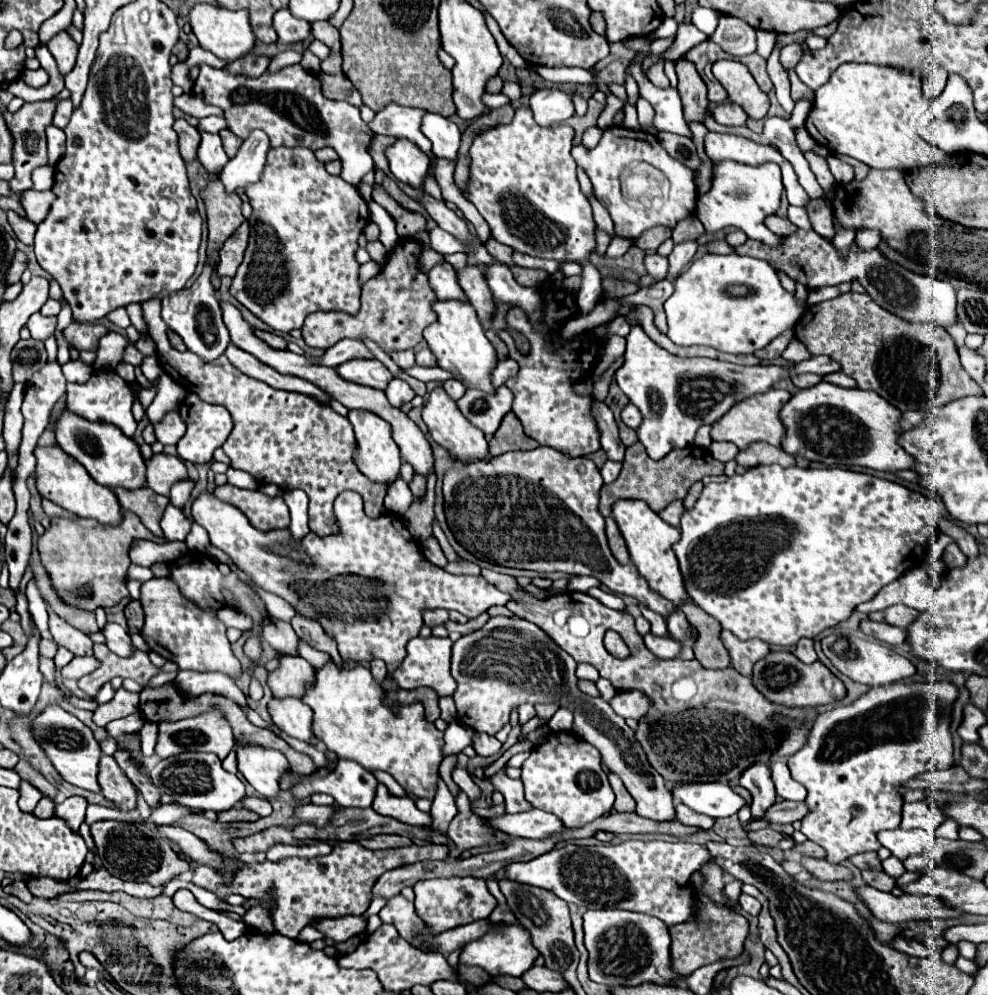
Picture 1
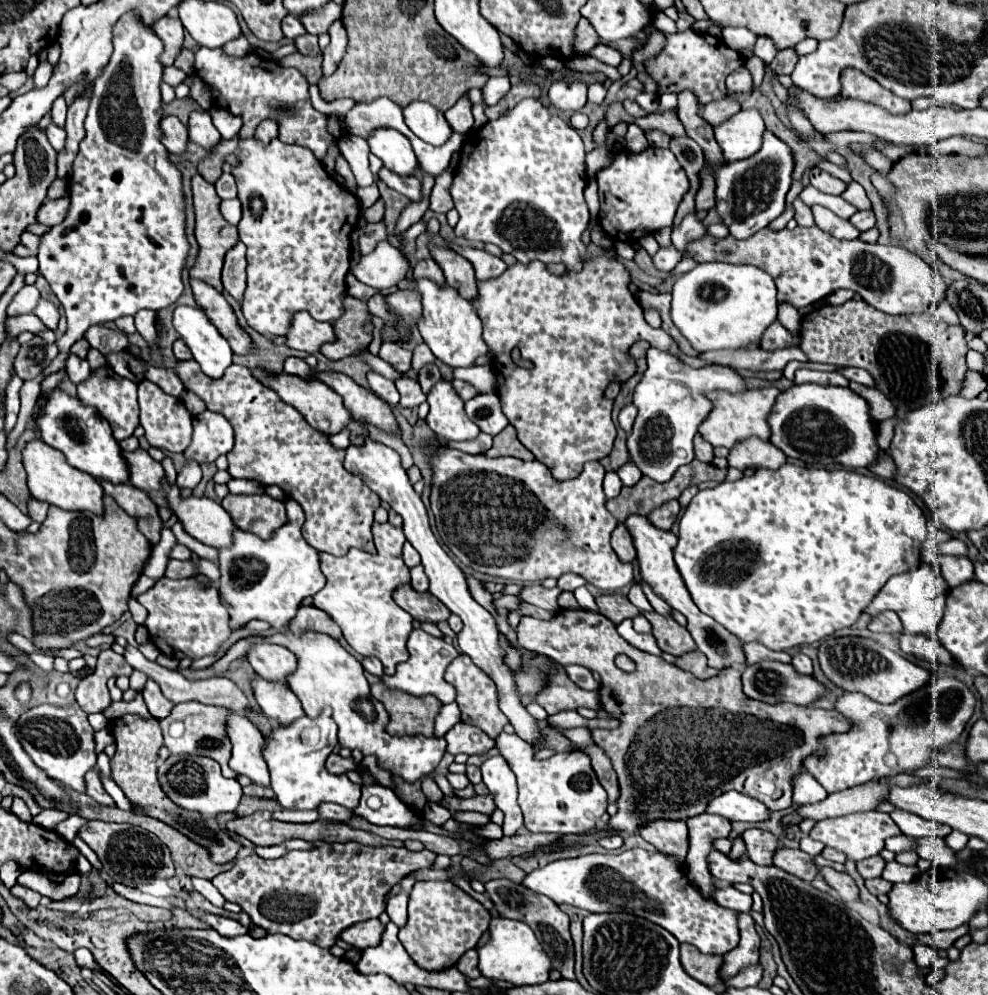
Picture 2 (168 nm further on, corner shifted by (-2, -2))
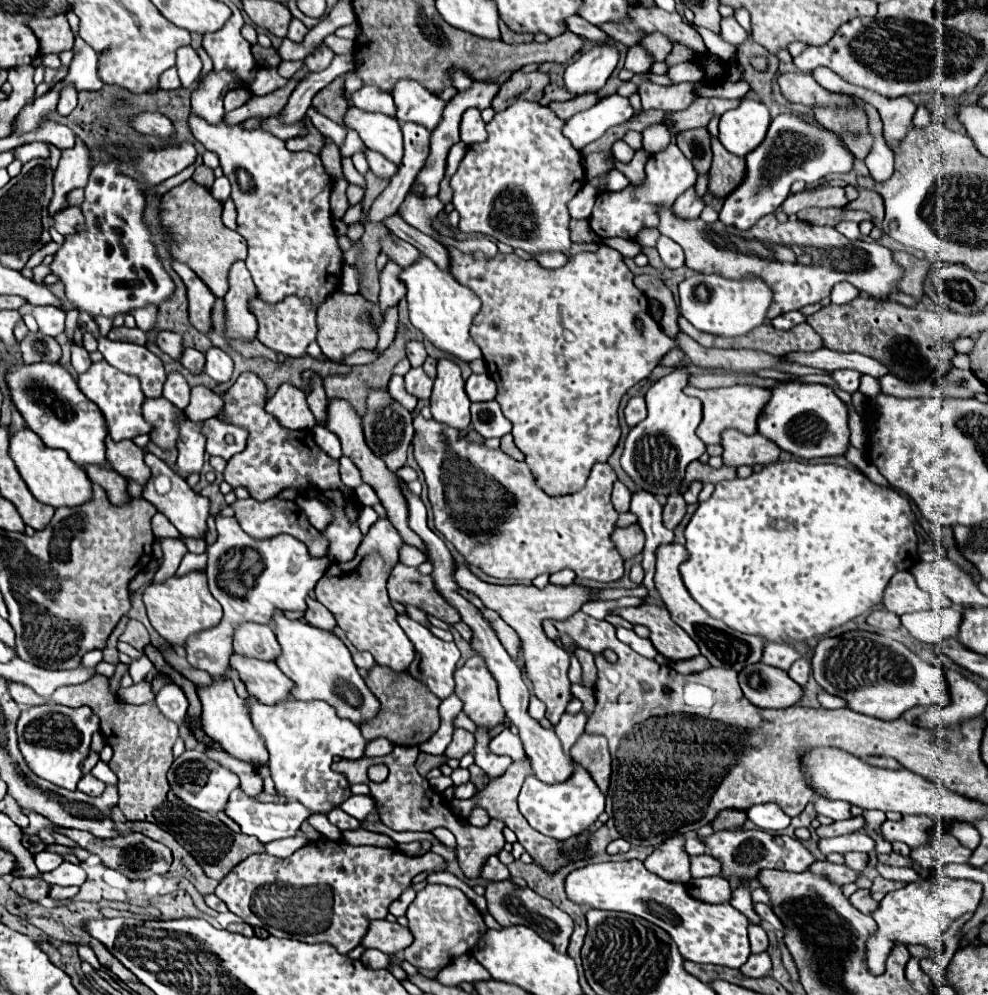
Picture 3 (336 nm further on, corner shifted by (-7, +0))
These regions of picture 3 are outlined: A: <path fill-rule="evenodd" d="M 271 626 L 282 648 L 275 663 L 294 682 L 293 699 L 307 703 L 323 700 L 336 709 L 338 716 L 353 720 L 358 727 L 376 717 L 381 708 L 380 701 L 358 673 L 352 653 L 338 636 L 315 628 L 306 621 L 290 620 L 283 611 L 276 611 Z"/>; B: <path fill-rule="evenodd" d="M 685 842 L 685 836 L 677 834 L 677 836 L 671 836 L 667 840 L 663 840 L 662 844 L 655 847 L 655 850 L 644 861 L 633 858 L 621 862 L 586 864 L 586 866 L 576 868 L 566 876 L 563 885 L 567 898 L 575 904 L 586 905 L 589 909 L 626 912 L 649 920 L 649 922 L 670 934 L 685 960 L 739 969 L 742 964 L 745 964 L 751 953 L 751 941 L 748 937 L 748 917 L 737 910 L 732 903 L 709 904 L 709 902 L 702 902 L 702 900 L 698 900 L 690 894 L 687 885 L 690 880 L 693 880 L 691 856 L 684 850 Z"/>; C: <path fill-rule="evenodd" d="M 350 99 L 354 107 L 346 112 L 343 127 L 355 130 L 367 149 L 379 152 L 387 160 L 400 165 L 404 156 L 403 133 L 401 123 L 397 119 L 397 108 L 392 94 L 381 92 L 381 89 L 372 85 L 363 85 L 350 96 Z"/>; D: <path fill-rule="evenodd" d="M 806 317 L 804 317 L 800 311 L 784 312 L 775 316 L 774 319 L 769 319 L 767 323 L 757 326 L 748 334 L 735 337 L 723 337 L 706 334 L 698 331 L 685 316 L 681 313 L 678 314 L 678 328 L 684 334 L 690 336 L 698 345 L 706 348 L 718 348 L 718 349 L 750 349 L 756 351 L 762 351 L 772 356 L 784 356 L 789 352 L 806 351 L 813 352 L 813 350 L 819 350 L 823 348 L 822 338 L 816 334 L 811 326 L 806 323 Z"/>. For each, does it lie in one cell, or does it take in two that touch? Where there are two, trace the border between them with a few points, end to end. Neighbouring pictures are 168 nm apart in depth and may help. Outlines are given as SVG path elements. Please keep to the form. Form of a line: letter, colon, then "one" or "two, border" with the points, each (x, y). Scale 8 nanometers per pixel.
A: one
B: two, border (644, 861), (643, 864), (648, 869), (661, 877), (687, 884)
C: two, border (354, 107), (358, 107), (363, 111), (389, 115), (396, 119)
D: two, border (804, 321), (784, 330), (777, 329), (767, 322)

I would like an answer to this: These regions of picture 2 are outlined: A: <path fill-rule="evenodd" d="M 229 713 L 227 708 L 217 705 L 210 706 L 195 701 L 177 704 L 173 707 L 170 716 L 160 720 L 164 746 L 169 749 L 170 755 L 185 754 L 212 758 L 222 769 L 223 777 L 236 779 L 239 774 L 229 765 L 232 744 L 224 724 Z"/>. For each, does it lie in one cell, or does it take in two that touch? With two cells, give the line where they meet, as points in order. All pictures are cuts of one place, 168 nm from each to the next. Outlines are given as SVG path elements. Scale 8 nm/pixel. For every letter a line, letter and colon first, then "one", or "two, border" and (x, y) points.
A: one

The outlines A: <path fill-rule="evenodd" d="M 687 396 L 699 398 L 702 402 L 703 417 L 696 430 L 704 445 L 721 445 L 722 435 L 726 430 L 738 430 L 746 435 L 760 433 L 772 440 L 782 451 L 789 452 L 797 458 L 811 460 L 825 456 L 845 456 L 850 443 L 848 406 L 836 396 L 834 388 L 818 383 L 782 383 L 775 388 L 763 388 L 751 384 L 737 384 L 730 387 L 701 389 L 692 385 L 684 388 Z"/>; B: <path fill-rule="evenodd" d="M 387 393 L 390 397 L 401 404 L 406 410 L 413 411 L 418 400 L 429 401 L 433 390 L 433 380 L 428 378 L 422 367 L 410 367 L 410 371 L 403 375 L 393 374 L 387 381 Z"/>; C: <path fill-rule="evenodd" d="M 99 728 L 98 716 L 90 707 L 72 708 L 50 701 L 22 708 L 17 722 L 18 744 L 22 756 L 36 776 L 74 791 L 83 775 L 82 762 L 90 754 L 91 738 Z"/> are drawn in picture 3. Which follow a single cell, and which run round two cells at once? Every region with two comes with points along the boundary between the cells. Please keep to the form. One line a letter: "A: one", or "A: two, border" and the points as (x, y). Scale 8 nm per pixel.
A: two, border (771, 389), (771, 395), (756, 420), (757, 432)
B: two, border (403, 375), (404, 388), (417, 400)
C: one

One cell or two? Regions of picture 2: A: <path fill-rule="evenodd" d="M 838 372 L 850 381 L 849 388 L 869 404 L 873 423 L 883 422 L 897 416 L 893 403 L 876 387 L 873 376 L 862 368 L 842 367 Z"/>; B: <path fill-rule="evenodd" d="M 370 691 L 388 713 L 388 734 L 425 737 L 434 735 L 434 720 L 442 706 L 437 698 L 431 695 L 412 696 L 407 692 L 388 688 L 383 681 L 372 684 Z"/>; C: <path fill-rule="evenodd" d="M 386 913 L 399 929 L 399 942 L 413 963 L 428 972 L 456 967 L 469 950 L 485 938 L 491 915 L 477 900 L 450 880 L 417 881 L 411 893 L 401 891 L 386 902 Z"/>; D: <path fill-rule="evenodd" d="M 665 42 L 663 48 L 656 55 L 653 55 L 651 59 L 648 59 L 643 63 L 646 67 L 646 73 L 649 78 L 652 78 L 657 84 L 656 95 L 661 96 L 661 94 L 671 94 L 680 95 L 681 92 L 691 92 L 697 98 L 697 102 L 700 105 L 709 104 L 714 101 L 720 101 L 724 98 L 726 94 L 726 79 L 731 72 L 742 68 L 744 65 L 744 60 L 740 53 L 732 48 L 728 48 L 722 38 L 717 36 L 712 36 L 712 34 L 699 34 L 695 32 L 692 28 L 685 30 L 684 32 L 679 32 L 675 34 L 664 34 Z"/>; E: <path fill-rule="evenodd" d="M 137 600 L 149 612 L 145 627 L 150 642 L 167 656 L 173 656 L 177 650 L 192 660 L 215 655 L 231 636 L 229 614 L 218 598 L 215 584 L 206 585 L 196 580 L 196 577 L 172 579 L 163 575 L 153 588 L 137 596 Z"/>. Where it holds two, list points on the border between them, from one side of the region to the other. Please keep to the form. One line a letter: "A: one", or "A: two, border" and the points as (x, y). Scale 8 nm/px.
A: two, border (850, 381), (854, 380), (864, 385), (875, 387)
B: one
C: two, border (408, 894), (407, 918), (400, 929)
D: one
E: one

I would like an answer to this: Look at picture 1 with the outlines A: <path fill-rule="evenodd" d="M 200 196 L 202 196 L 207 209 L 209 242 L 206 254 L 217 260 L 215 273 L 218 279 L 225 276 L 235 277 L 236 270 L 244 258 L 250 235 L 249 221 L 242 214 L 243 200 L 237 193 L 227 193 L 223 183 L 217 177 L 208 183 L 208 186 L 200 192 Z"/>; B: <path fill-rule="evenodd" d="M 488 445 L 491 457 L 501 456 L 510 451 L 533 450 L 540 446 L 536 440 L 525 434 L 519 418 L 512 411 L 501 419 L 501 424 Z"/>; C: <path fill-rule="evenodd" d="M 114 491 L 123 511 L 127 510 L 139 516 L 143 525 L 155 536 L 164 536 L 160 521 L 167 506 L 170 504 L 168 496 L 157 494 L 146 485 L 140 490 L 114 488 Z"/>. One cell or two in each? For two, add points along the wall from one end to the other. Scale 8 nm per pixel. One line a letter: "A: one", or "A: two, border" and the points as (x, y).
A: two, border (246, 220), (220, 245), (216, 258)
B: one
C: one

